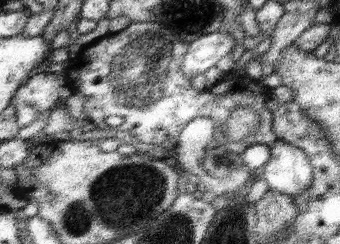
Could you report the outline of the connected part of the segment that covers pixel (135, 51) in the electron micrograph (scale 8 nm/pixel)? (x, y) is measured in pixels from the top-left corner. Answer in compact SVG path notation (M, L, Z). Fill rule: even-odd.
M151 21L131 23L116 34L108 34L83 47L76 59L67 68L69 86L73 93L85 97L84 110L88 121L97 128L107 129L107 119L121 117L118 129L129 131L137 140L145 143L163 143L176 139L192 119L208 117L217 127L223 127L231 112L240 105L249 106L260 117L257 131L244 138L243 147L255 144L271 147L277 140L271 129L271 111L265 108L270 91L248 76L230 72L221 81L206 90L196 89L195 81L184 72L184 61L190 45L167 25ZM131 91L137 91L133 97ZM137 99L137 101L131 101Z

